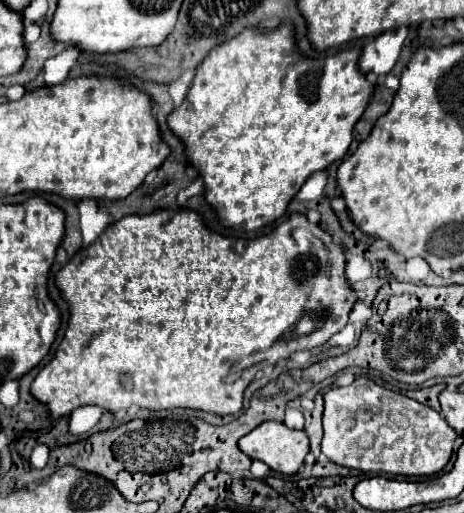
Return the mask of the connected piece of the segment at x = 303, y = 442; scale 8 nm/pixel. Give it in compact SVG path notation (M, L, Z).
M263 422L239 440L239 448L253 460L265 462L285 476L297 474L309 452L309 438L303 430L291 430L283 422Z

